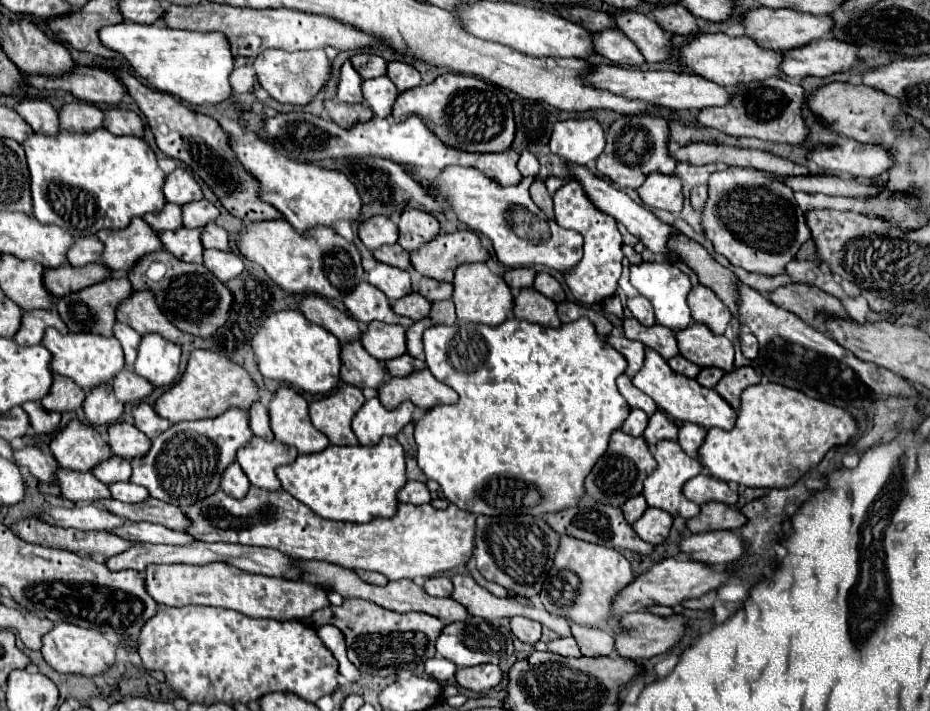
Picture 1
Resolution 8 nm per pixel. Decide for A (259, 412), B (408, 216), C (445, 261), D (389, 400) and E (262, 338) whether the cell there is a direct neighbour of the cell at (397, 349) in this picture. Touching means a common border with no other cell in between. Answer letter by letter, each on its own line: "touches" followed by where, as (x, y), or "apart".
A: apart
B: apart
C: apart
D: apart
E: apart

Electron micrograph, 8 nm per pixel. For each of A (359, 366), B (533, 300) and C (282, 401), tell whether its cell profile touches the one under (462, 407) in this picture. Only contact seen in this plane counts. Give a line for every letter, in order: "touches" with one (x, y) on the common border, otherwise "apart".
A: apart
B: touches (535, 322)
C: apart

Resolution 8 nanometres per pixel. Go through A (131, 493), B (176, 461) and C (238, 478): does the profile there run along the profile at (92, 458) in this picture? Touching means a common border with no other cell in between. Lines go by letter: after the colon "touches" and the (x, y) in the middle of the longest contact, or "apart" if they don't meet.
A: apart
B: apart
C: apart

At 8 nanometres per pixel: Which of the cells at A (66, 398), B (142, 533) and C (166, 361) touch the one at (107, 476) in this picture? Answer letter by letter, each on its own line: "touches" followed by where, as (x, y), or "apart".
A: apart
B: apart
C: apart

